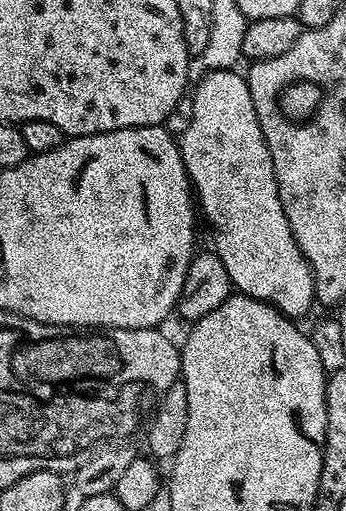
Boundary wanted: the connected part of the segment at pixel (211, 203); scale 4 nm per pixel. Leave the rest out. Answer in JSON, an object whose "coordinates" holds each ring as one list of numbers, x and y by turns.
{"coordinates":[[235,69,214,71,200,83,194,84,190,95,191,120,188,121,183,136,178,136,177,142,187,177,197,196,198,210,215,230,213,250,221,257,221,265,225,265,225,273,229,273,232,288,238,294,270,303,288,319,298,320,298,315,305,314,311,303,316,302,315,275,289,229,289,221,285,217,277,189,273,157,269,153,265,133,261,133,261,123,246,78]]}

